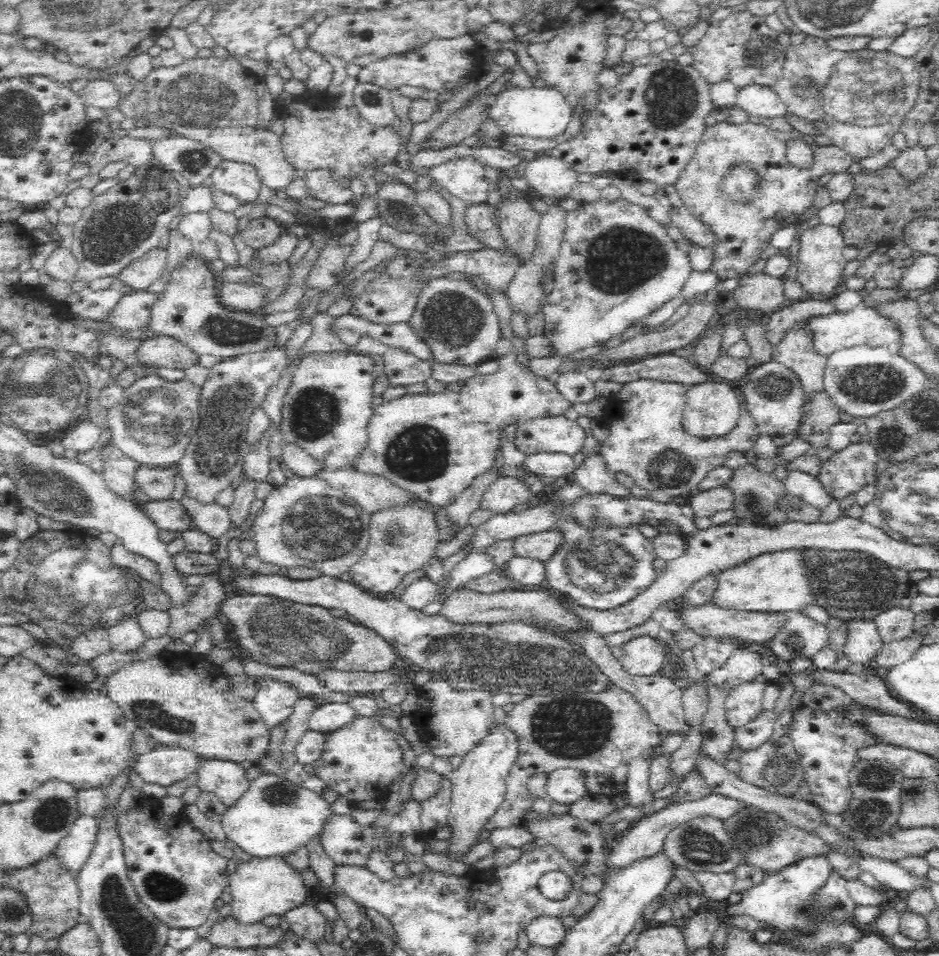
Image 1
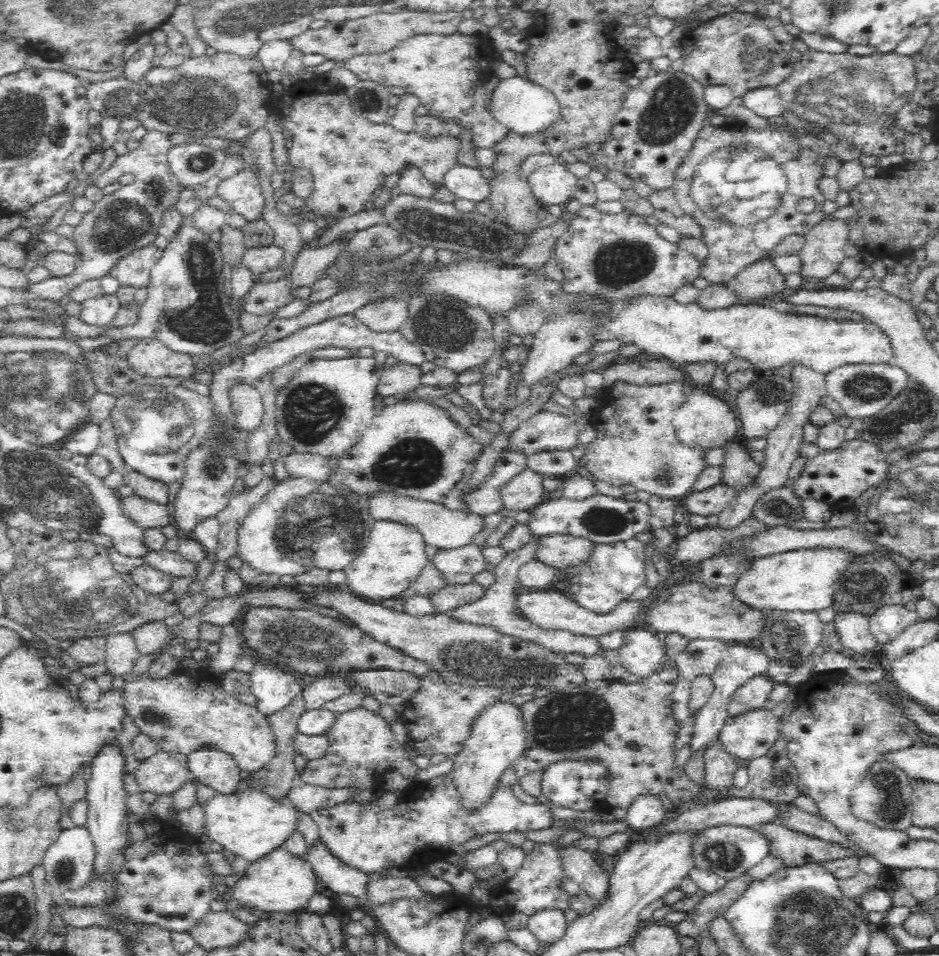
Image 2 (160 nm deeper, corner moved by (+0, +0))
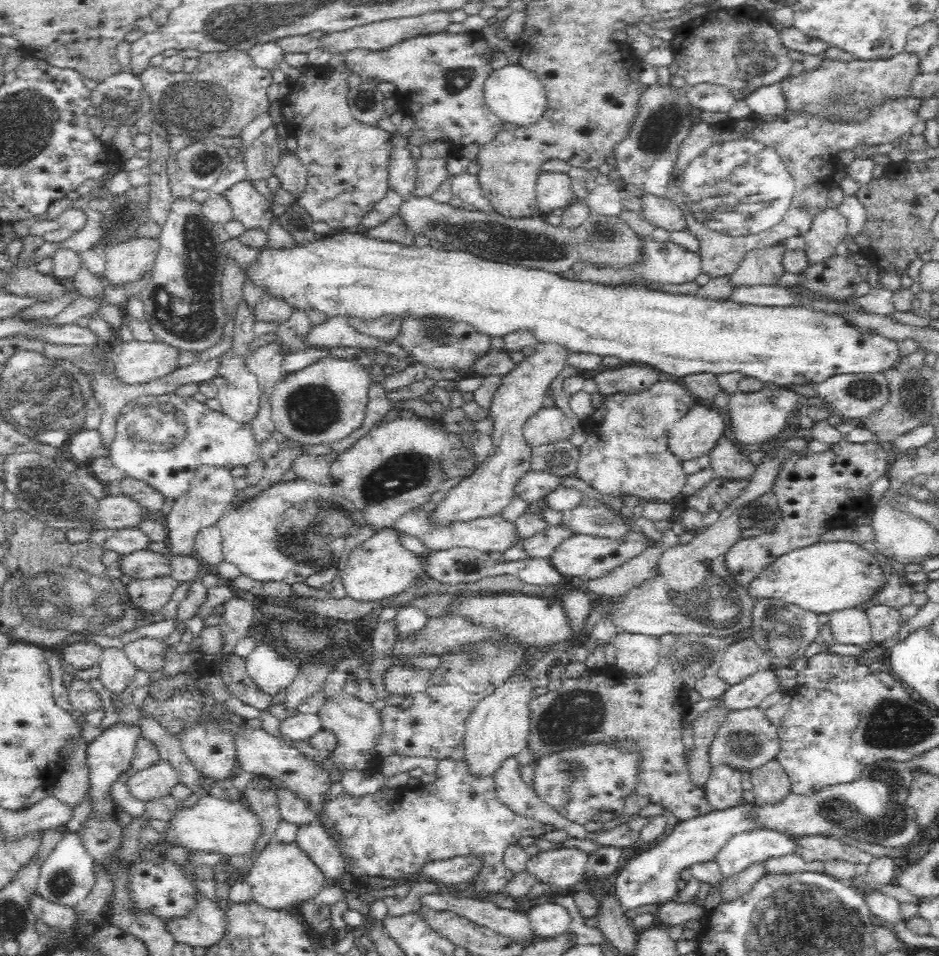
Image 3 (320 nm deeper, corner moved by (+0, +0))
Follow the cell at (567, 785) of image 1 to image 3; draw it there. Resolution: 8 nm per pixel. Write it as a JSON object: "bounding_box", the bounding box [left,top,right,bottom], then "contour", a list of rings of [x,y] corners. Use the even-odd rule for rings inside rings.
{"bounding_box":[534,745,637,825],"contour":[[[590,745],[547,754],[535,765],[534,791],[543,803],[552,806],[562,817],[585,825],[591,821],[606,822],[623,812],[623,799],[633,790],[637,770],[634,757],[622,749]]]}

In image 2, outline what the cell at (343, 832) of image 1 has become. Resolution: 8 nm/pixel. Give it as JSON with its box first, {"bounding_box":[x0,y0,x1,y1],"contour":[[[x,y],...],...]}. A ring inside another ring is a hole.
{"bounding_box":[308,775,555,875],"contour":[[[451,775],[438,776],[434,780],[428,781],[413,781],[400,793],[400,796],[399,803],[392,809],[381,810],[373,803],[359,805],[358,803],[345,802],[334,807],[314,810],[308,814],[318,826],[322,843],[327,847],[332,857],[373,875],[387,867],[406,867],[414,870],[417,867],[425,867],[428,862],[444,860],[448,854],[460,849],[465,841],[477,835],[498,831],[525,833],[530,830],[544,830],[551,828],[555,819],[549,804],[524,804],[516,798],[511,790],[507,790],[502,785],[494,794],[492,802],[484,810],[480,810],[478,814],[463,813]]]}

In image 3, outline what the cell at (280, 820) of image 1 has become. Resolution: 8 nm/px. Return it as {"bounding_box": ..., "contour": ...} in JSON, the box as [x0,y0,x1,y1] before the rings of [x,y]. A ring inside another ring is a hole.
{"bounding_box":[159,794,266,861],"contour":[[[208,794],[200,798],[198,803],[189,809],[179,809],[173,818],[171,825],[173,830],[168,831],[167,838],[162,836],[159,850],[163,848],[163,841],[175,840],[188,851],[204,851],[205,853],[219,853],[226,859],[240,857],[244,861],[252,861],[258,854],[258,842],[262,840],[262,834],[266,834],[266,822],[248,801],[224,800],[214,798]]]}

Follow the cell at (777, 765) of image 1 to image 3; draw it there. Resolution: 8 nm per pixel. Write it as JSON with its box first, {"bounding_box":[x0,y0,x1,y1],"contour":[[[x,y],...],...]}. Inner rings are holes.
{"bounding_box":[749,757,792,804],"contour":[[[777,757],[749,772],[749,788],[756,804],[781,802],[792,793],[792,782]]]}

